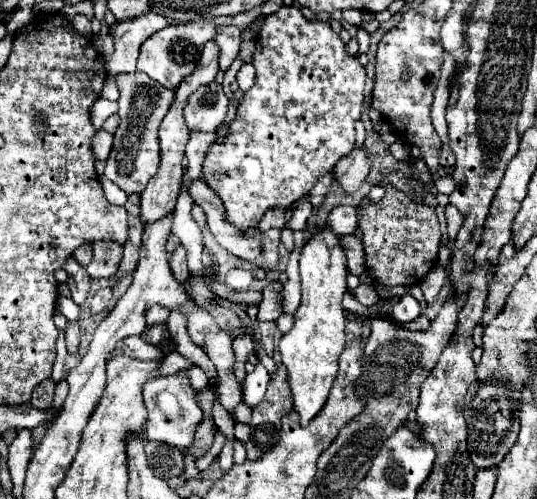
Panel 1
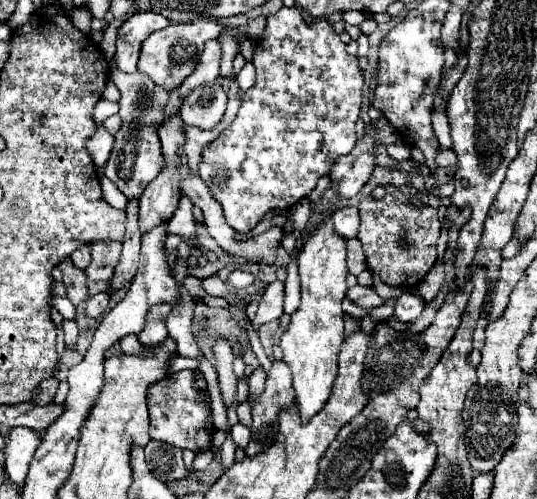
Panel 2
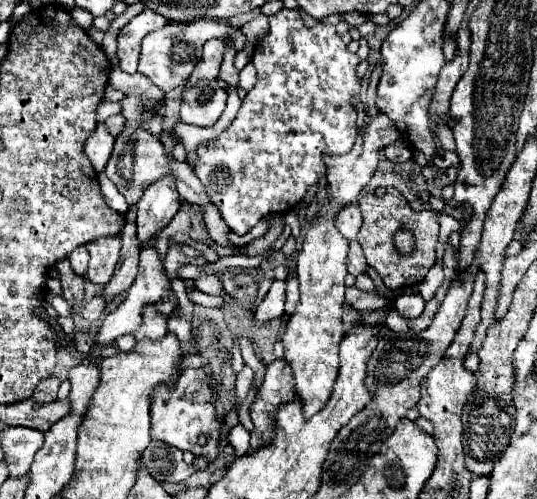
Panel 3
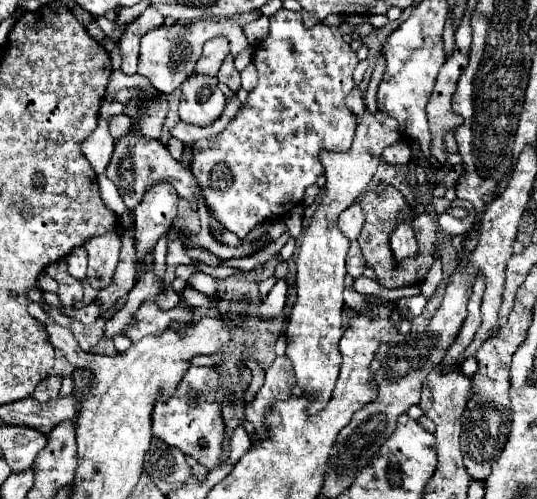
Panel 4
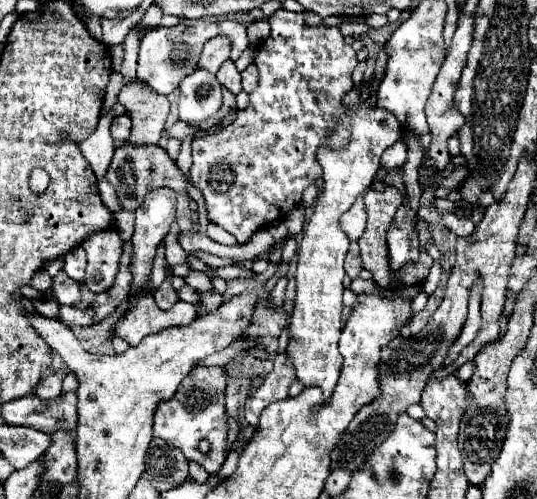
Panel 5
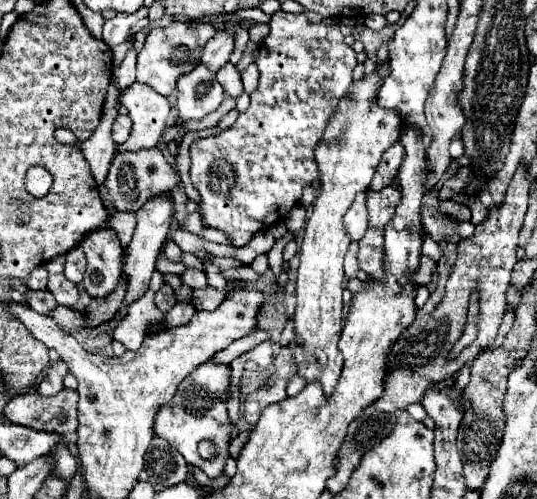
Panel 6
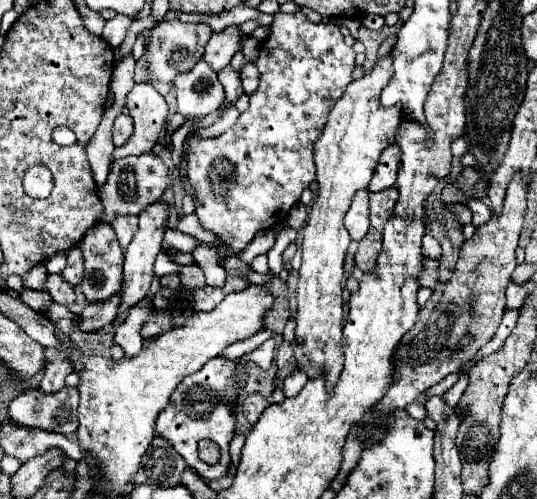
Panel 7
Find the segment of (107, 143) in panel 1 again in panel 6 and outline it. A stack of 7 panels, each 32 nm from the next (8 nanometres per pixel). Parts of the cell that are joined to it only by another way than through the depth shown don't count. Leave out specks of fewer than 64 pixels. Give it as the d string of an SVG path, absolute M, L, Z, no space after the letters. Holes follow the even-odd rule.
M118 100L112 110L106 110L102 114L102 120L100 120L100 126L96 128L96 132L90 136L90 140L86 140L82 144L82 152L84 152L84 156L92 168L92 174L100 186L104 184L110 162L114 158L116 144L110 136L110 128L114 124L114 118L120 114L120 106L122 106L122 102Z

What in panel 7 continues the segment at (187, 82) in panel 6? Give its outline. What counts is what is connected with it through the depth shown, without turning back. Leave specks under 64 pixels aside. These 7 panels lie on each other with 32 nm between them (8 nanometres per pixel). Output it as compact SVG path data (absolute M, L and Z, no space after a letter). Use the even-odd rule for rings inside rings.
M204 60L190 72L178 74L178 78L174 78L174 88L178 112L184 114L184 118L204 118L206 114L216 112L224 100L224 88L218 74Z

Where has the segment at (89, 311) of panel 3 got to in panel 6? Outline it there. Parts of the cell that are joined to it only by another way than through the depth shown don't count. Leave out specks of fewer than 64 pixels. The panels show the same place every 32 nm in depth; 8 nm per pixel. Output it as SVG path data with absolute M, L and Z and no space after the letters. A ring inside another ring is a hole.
M56 306L56 310L52 312L52 318L54 322L58 322L58 326L62 326L62 330L68 330L68 332L74 332L76 328L86 324L86 316L68 306Z

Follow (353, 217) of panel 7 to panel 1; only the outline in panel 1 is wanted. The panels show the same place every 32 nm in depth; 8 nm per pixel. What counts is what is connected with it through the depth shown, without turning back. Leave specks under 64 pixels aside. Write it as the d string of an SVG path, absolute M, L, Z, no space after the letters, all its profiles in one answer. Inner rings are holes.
M338 206L330 212L328 224L334 230L334 234L338 234L338 236L354 234L358 228L358 212L352 206Z

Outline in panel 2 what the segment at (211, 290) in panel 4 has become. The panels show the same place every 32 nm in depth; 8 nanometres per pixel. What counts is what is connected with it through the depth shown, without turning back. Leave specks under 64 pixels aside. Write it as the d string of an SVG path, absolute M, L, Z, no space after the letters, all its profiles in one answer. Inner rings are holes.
M216 274L204 278L202 280L202 288L204 288L204 292L208 292L212 296L224 296L226 294L226 286L224 286L224 282Z

